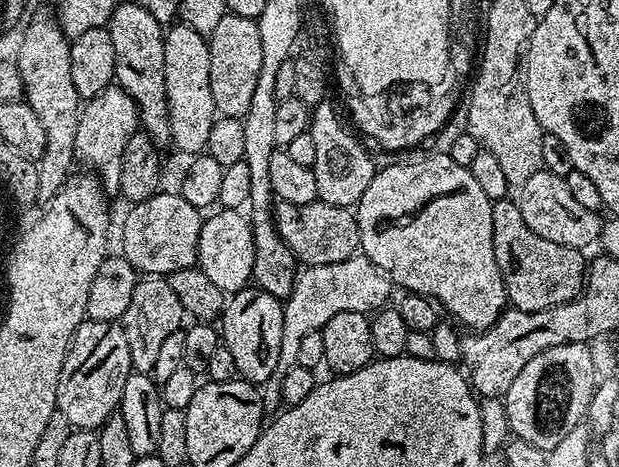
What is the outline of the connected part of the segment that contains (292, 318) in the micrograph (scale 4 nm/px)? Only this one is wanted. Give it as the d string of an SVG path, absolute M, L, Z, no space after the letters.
M361 254L341 263L305 267L297 275L295 286L284 302L278 367L260 388L260 398L263 400L265 411L274 412L281 407L282 376L290 367L297 366L299 344L307 332L322 330L331 317L338 316L340 312L373 313L387 303L384 301L388 297L393 297L392 290L394 291L392 279Z

